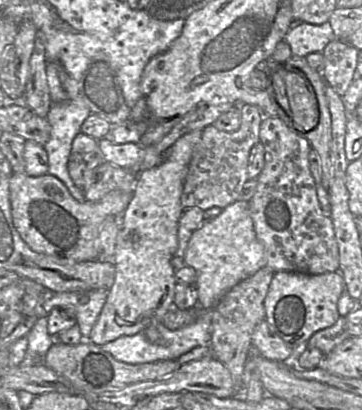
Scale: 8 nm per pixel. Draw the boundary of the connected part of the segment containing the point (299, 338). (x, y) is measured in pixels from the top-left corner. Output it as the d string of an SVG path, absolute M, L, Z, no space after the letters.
M338 271L321 275L276 272L264 300L265 320L283 341L300 351L314 334L333 326L340 318L338 301L343 285L344 278Z

